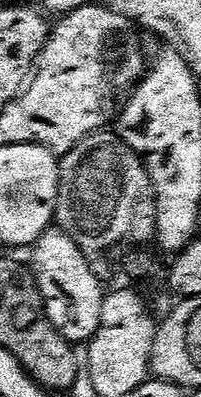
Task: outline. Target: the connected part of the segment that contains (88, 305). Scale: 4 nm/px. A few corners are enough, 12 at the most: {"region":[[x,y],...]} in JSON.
{"region":[[45,231],[31,270],[51,325],[88,344],[107,294],[69,234]]}

